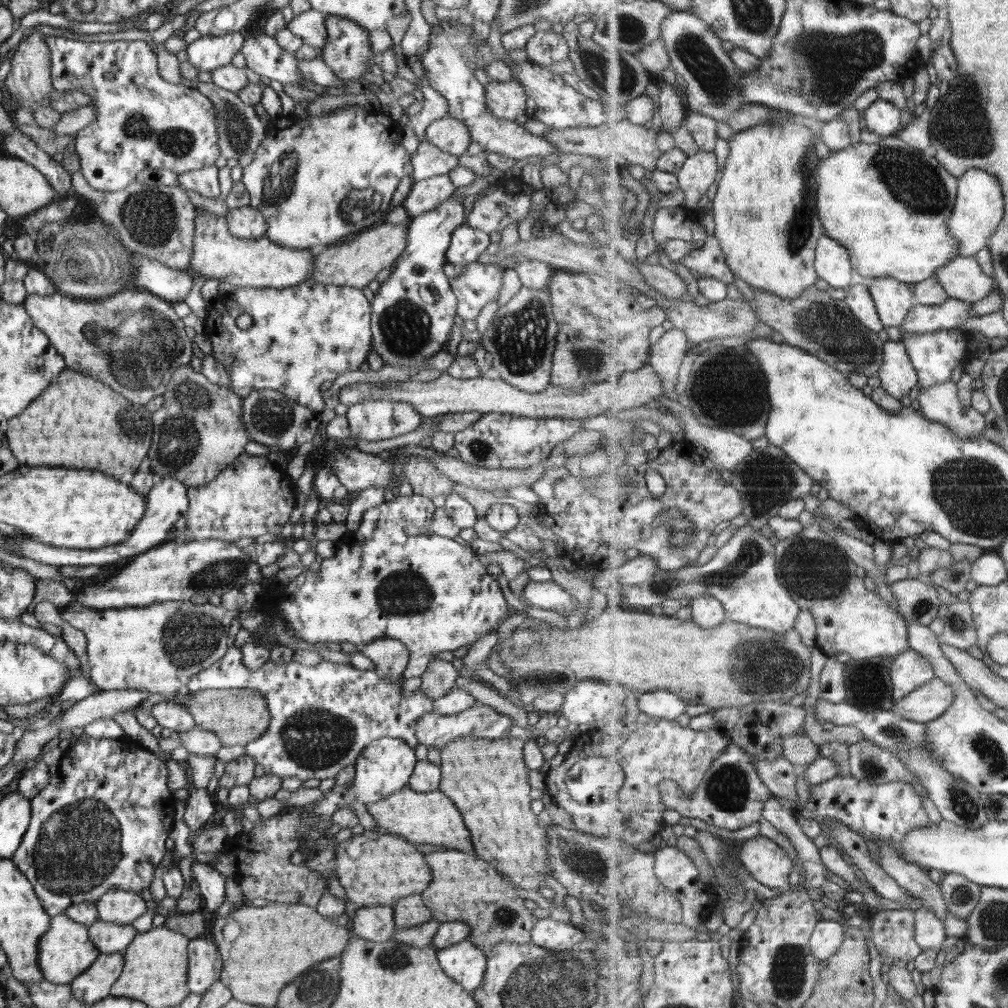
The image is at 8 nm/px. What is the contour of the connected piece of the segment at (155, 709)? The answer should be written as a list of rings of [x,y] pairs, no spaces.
[[[172,701],[156,704],[152,707],[150,713],[156,719],[157,724],[160,724],[169,735],[188,732],[188,730],[192,730],[194,726],[197,726],[194,717],[186,708]]]

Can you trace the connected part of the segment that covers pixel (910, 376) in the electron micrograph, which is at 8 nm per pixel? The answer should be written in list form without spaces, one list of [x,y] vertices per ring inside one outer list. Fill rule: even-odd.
[[[903,340],[887,342],[880,378],[886,390],[896,398],[906,398],[916,386],[922,386],[921,373]]]

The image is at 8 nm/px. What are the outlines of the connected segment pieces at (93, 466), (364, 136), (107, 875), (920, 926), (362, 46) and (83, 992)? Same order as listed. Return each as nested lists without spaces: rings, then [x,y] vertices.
[[[66,368],[25,412],[5,423],[5,436],[19,465],[80,466],[126,482],[148,460],[151,416],[145,406],[134,404],[102,381]]]
[[[358,105],[347,106],[340,108],[340,111],[331,112],[320,117],[311,117],[302,119],[301,122],[296,122],[292,128],[282,128],[282,130],[270,130],[268,136],[264,136],[260,146],[254,150],[252,154],[252,162],[243,168],[242,179],[246,189],[250,194],[249,205],[256,210],[259,210],[265,219],[268,229],[265,236],[272,242],[278,244],[282,248],[306,248],[312,250],[323,249],[327,246],[336,244],[352,234],[358,234],[366,229],[370,229],[378,224],[386,221],[389,211],[392,209],[392,194],[400,184],[402,178],[412,173],[412,161],[410,154],[402,145],[402,135],[404,128],[400,127],[398,122],[390,118],[388,114],[382,112],[368,112],[365,108]]]
[[[83,733],[70,749],[63,752],[58,774],[52,776],[48,786],[40,790],[34,798],[30,799],[30,824],[26,829],[26,834],[22,836],[20,846],[16,848],[16,852],[14,852],[14,856],[11,858],[18,867],[18,870],[32,883],[34,893],[50,917],[64,914],[65,910],[76,904],[95,904],[106,892],[114,890],[114,888],[120,888],[123,892],[132,892],[140,895],[143,890],[148,890],[152,886],[154,872],[156,872],[158,864],[166,856],[166,851],[170,847],[169,836],[174,824],[176,799],[173,797],[173,792],[168,788],[168,775],[166,762],[162,761],[158,755],[150,752],[141,744],[138,744],[136,739],[96,739]]]
[[[926,904],[917,910],[917,940],[925,951],[942,950],[948,940],[945,922]]]
[[[333,15],[326,16],[325,25],[328,38],[318,57],[330,65],[335,76],[343,82],[343,88],[352,81],[362,82],[363,73],[367,73],[368,67],[373,64],[368,30]]]
[[[124,951],[100,954],[90,968],[69,983],[72,995],[88,1005],[106,998],[110,995],[112,984],[124,971],[125,963]]]

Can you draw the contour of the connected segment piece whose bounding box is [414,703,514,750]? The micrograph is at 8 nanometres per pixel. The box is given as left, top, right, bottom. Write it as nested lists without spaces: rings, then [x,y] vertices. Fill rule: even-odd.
[[[480,703],[473,705],[471,708],[454,715],[437,715],[434,713],[422,716],[420,720],[416,720],[416,739],[419,744],[424,744],[428,750],[436,748],[442,750],[450,740],[460,738],[460,736],[476,736],[476,738],[488,738],[490,740],[498,740],[498,738],[508,738],[510,728],[514,726],[514,720],[506,714],[500,714],[494,708]]]

